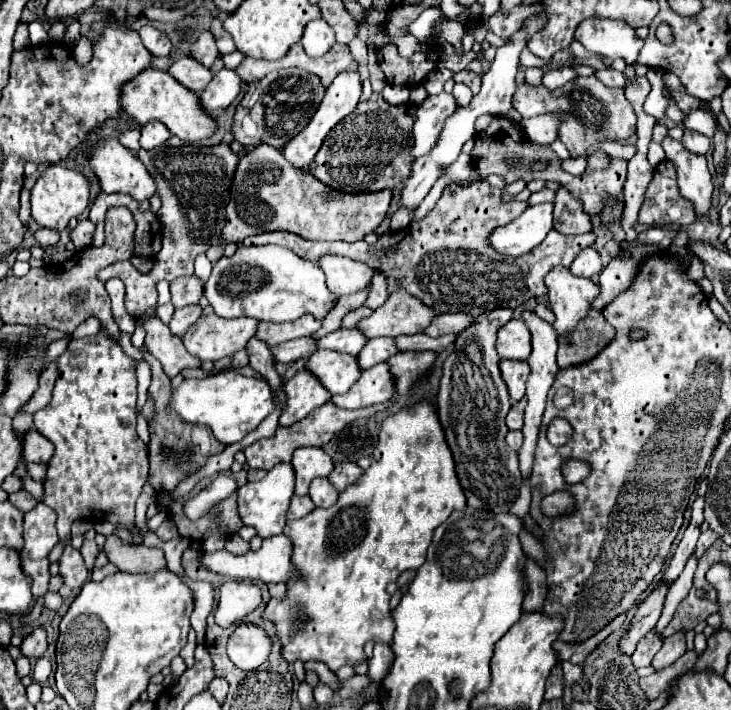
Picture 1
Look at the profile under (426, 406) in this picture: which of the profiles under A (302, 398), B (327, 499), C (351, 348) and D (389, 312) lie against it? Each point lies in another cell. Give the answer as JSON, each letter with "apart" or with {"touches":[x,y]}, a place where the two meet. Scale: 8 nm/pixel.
{"A":"apart","B":{"touches":[331,505]},"C":"apart","D":"apart"}

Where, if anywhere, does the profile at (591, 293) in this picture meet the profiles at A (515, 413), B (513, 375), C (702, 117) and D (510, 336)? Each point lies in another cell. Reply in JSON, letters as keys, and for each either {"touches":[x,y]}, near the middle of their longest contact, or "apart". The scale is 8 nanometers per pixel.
{"A":"apart","B":"apart","C":"apart","D":"apart"}

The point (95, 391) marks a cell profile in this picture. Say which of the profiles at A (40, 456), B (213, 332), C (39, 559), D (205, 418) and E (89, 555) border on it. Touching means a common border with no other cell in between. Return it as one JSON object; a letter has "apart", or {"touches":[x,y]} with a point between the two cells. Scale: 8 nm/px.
{"A":{"touches":[48,441]},"B":"apart","C":{"touches":[55,518]},"D":"apart","E":{"touches":[83,559]}}

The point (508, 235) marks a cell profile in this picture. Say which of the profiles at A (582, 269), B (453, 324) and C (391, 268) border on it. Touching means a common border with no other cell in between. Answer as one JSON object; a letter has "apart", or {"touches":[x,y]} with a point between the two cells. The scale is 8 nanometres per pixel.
{"A":"apart","B":"apart","C":{"touches":[504,224]}}

